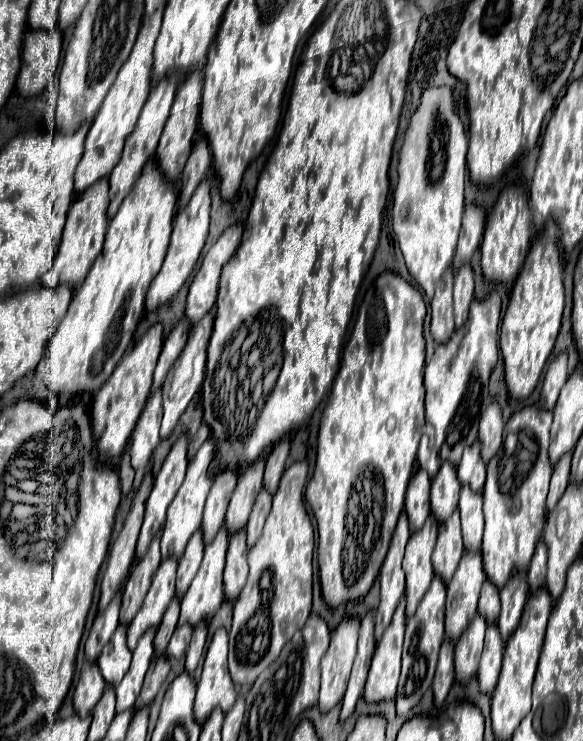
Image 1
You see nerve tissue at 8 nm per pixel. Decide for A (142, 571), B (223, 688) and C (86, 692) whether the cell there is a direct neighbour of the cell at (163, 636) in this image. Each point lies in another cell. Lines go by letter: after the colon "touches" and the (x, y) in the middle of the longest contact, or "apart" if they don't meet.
A: apart
B: apart
C: apart

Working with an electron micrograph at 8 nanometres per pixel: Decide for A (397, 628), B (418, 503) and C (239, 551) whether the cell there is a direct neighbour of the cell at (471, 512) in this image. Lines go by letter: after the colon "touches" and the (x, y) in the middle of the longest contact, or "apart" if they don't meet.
A: apart
B: apart
C: apart

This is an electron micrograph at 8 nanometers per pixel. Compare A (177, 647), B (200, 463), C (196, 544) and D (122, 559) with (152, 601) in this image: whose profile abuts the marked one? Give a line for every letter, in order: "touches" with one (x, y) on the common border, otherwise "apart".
A: apart
B: touches (170, 557)
C: touches (176, 577)
D: apart

